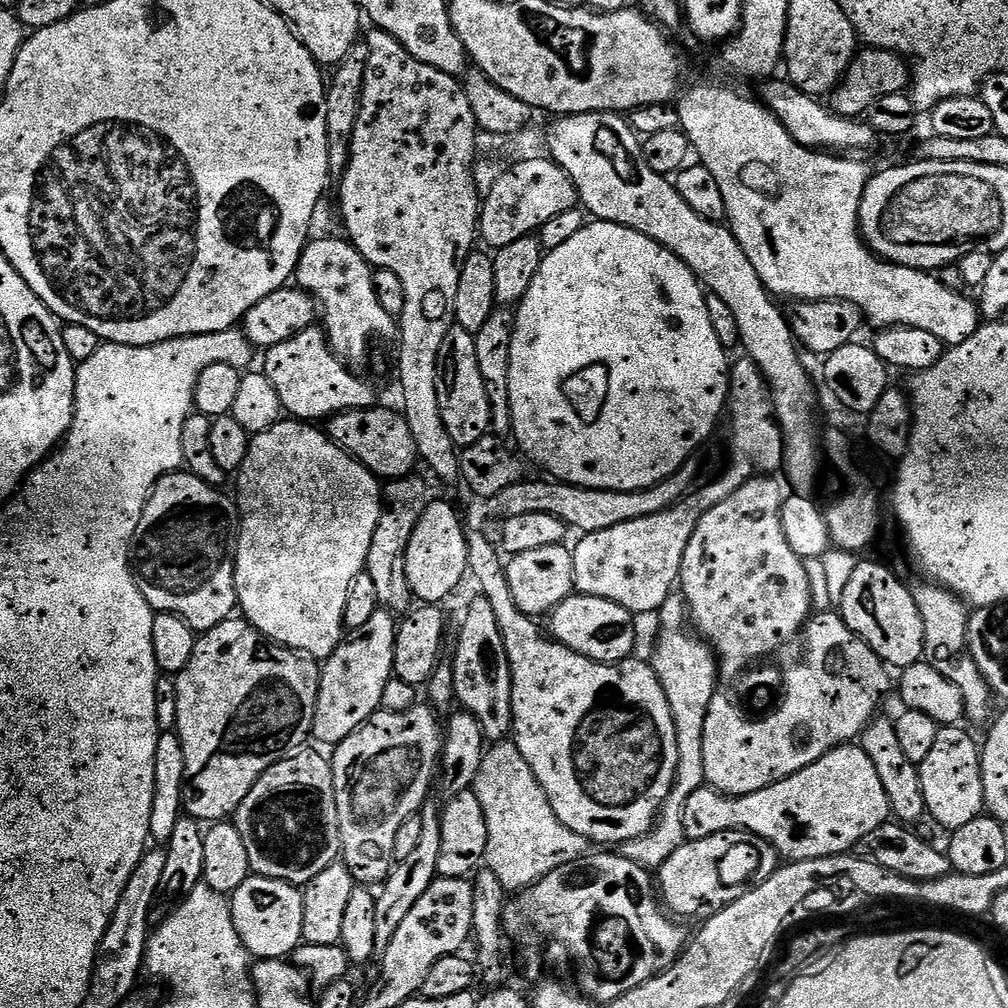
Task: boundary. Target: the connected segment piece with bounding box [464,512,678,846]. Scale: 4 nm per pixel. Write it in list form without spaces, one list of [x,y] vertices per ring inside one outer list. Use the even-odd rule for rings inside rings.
[[[472,512],[466,516],[464,533],[468,543],[468,571],[480,579],[479,591],[488,597],[494,614],[498,614],[512,663],[514,743],[544,787],[552,809],[574,834],[585,836],[596,846],[622,846],[627,840],[645,836],[652,831],[672,793],[678,770],[678,734],[674,730],[670,702],[666,702],[666,694],[651,663],[629,658],[619,666],[600,664],[549,638],[545,629],[543,632],[536,625],[539,623],[522,614],[513,602],[505,557],[497,541],[495,544],[484,533],[482,513]]]

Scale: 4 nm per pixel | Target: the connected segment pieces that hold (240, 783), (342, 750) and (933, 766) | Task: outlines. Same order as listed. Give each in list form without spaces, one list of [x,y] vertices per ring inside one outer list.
[[[229,618],[223,620],[218,626],[214,626],[210,631],[203,633],[197,639],[194,654],[190,662],[175,677],[176,693],[178,694],[178,714],[176,715],[175,733],[180,736],[182,748],[185,750],[185,776],[186,795],[183,797],[183,811],[187,815],[201,822],[227,821],[235,817],[236,811],[246,802],[246,794],[254,790],[254,782],[270,770],[278,761],[294,756],[305,747],[304,744],[313,735],[314,714],[318,706],[318,690],[320,689],[320,670],[321,665],[317,661],[293,650],[285,648],[283,644],[275,644],[247,620],[243,618]]]
[[[418,702],[415,706],[407,708],[404,712],[385,712],[378,710],[368,719],[367,724],[360,727],[354,734],[350,734],[340,744],[335,745],[333,752],[336,753],[331,753],[332,773],[336,779],[340,833],[342,834],[342,860],[343,863],[348,865],[348,869],[352,871],[352,877],[356,879],[357,885],[380,886],[392,875],[396,854],[394,850],[394,838],[398,838],[398,829],[402,827],[402,822],[406,822],[406,818],[417,815],[420,809],[423,808],[425,800],[429,799],[431,792],[428,791],[432,788],[432,779],[435,778],[436,772],[438,776],[438,765],[442,760],[442,745],[446,740],[445,733],[442,731],[442,720],[440,724],[440,720],[436,715],[438,715],[437,709],[424,702]]]
[[[964,726],[941,727],[930,754],[918,766],[927,813],[942,827],[955,830],[985,815],[984,775],[980,765],[982,748]]]

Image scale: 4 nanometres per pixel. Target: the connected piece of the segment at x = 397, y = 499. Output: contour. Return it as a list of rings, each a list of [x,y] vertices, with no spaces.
[[[404,476],[400,480],[389,480],[383,485],[378,526],[370,542],[366,570],[370,578],[374,578],[381,605],[393,614],[407,613],[414,604],[412,587],[406,576],[406,546],[410,546],[410,534],[414,534],[414,526],[418,526],[418,518],[422,518],[430,502],[428,484],[419,480],[418,476]]]

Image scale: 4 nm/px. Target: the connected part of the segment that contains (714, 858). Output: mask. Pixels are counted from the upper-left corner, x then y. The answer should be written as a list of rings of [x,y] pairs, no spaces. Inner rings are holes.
[[[743,830],[719,832],[701,840],[688,840],[676,848],[674,854],[670,854],[670,858],[666,858],[666,862],[658,870],[658,888],[662,893],[663,903],[677,917],[696,916],[699,912],[711,914],[742,898],[742,894],[750,894],[752,887],[766,882],[766,878],[770,878],[770,874],[774,874],[777,867],[778,853],[775,846],[766,842],[761,836]]]

